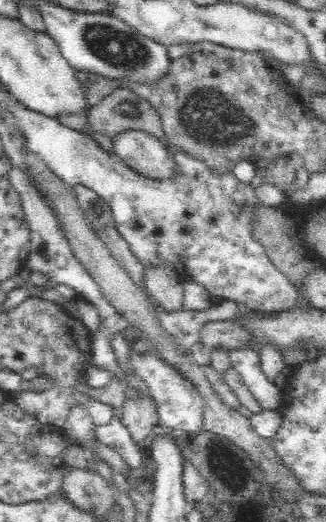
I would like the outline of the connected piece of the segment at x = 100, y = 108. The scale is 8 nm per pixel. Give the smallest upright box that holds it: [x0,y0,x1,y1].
[87,88,165,139]

